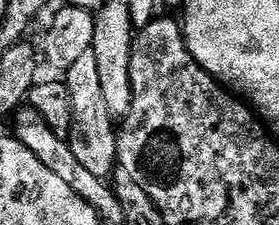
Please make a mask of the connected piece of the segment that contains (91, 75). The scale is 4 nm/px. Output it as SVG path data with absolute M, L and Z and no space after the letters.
M93 50L84 54L76 66L64 73L64 82L72 98L72 130L68 137L72 154L76 154L80 166L86 167L96 178L106 180L113 177L118 158L118 132L115 117L110 115L108 102L100 91L100 74L96 71L96 54Z

